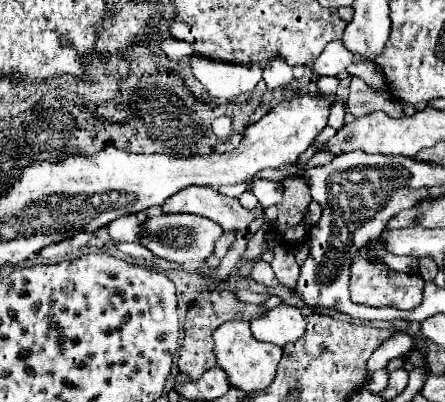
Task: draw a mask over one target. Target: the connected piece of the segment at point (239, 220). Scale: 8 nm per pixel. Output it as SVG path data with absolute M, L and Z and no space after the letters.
M188 186L180 190L180 194L174 194L164 202L164 212L188 212L198 214L204 218L210 218L212 222L218 222L224 230L244 230L250 226L256 214L260 214L262 206L256 210L244 210L236 198L228 198L218 194L212 188L202 186Z

